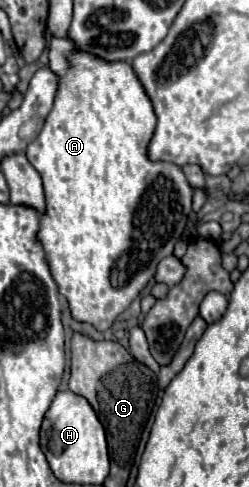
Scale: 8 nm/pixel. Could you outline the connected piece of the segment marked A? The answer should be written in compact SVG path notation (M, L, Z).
M53 38L49 42L49 64L51 70L59 76L59 90L55 96L55 104L53 110L49 112L43 130L39 132L39 136L27 146L25 154L29 158L29 162L35 166L35 170L41 174L43 180L43 188L45 188L45 212L39 218L39 232L37 232L37 240L45 250L45 260L51 268L51 276L59 288L59 294L65 296L71 316L77 322L87 322L97 330L109 330L111 324L115 322L115 318L129 308L129 304L139 296L139 292L147 286L147 282L155 276L157 264L173 254L173 248L177 244L177 240L181 238L185 224L187 224L187 216L191 212L191 196L193 196L193 188L189 186L185 174L181 172L179 166L171 164L171 162L151 162L147 158L147 144L153 136L155 124L157 124L157 116L153 112L153 104L149 100L149 96L145 94L139 78L135 76L131 64L127 62L103 62L99 58L93 58L91 54L79 52L75 50L73 42L69 38Z

